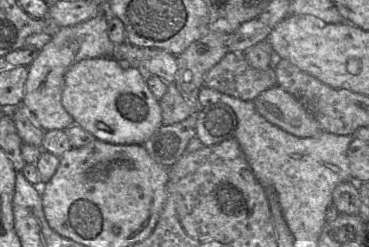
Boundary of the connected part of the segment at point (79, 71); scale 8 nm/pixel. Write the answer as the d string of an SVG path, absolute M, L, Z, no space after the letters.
M113 57L83 59L72 65L65 74L62 105L76 124L92 133L96 139L115 144L144 144L163 124L159 100L146 83L146 74L137 67L119 62Z

